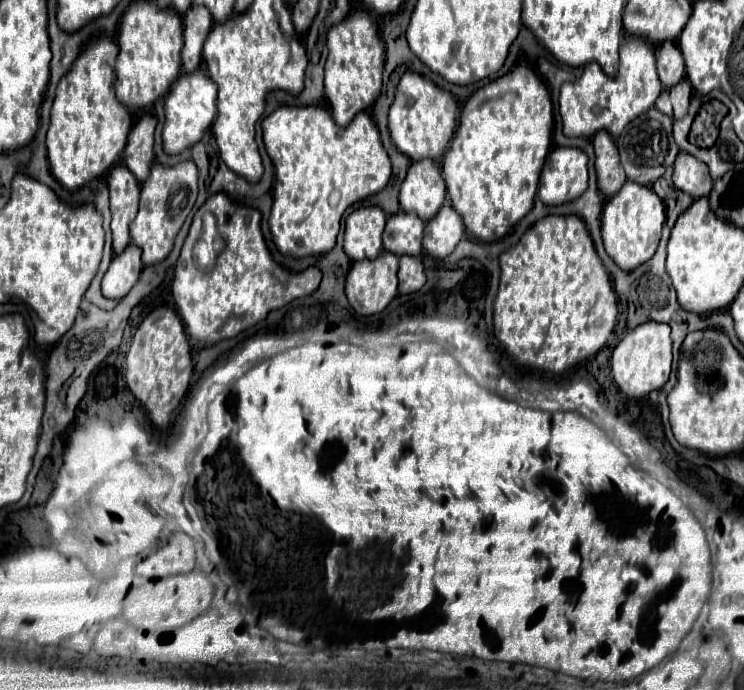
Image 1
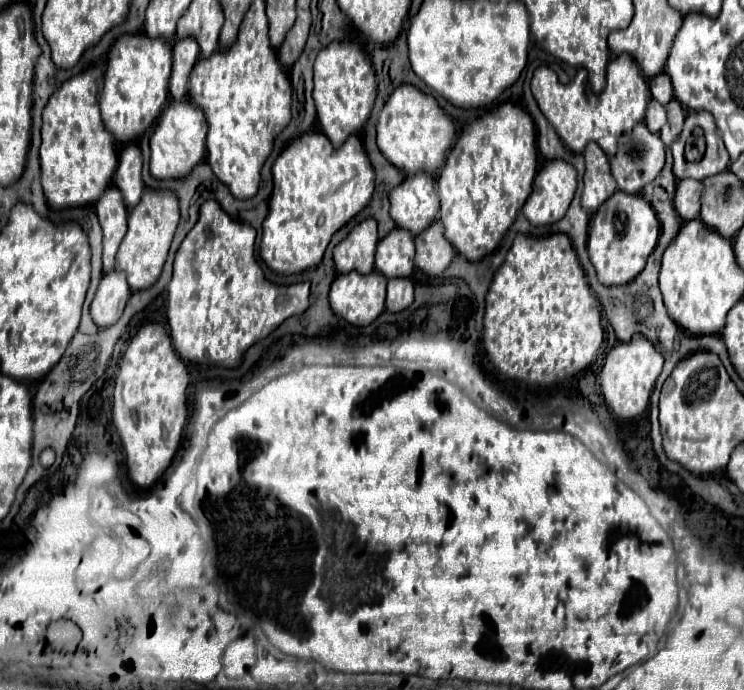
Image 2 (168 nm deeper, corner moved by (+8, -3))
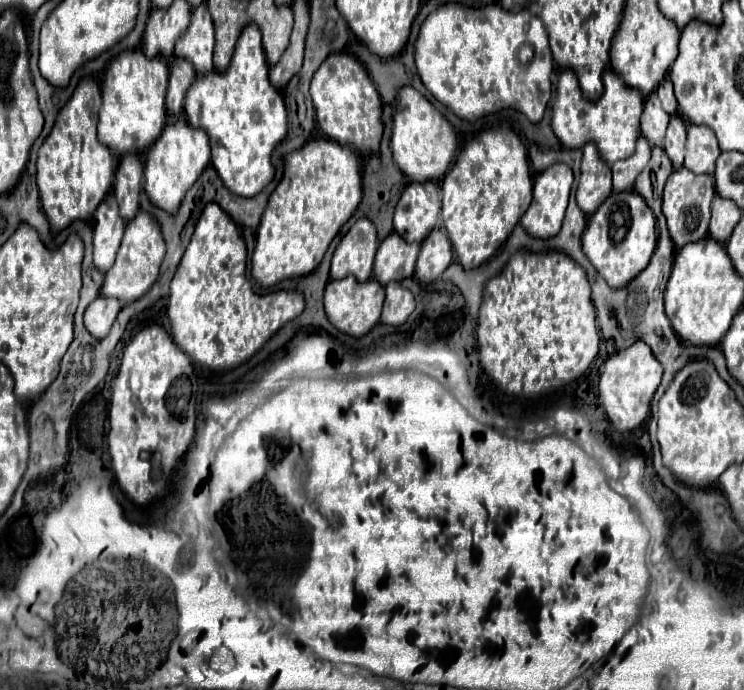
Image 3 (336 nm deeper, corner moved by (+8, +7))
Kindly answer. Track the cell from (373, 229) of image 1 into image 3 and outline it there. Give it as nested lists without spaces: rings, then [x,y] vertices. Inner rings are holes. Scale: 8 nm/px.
[[[359,218],[341,238],[331,260],[331,278],[355,276],[369,280],[373,274],[373,260],[377,252],[377,230],[369,218]]]

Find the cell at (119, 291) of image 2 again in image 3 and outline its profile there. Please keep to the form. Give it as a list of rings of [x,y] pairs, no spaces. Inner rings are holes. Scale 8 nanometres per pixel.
[[[99,294],[85,310],[85,326],[95,338],[107,336],[117,312],[123,308],[123,304],[117,298],[107,298]]]

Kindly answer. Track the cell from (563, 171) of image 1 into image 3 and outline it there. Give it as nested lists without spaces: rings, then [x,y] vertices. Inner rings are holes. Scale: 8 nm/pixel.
[[[553,164],[537,174],[533,182],[533,200],[521,218],[521,224],[531,236],[549,238],[559,232],[571,186],[573,172],[567,164]]]

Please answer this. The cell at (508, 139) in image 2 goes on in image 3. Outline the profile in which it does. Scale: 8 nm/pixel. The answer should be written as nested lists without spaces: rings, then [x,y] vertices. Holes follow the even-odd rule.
[[[493,126],[467,140],[457,162],[445,174],[441,192],[441,220],[457,262],[467,270],[481,266],[507,240],[531,202],[529,156],[519,134],[509,126]]]

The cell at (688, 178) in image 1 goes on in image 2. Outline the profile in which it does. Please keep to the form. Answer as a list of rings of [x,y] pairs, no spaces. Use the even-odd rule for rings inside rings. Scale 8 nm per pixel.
[[[695,178],[679,180],[673,206],[675,206],[675,212],[681,216],[683,222],[691,222],[691,220],[699,218],[701,190],[703,190],[703,182],[701,180],[695,180]]]

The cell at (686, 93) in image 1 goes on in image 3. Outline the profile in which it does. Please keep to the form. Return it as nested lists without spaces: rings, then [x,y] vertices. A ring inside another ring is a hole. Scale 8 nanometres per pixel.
[[[677,114],[671,116],[671,120],[669,120],[663,148],[667,150],[673,166],[679,168],[683,164],[683,156],[685,156],[685,122]]]

